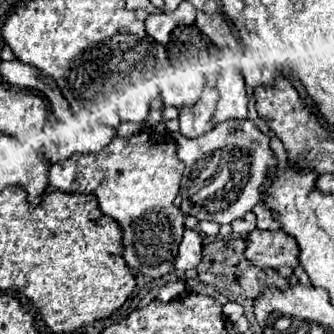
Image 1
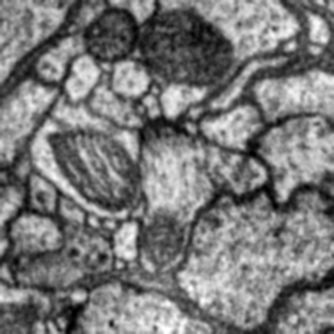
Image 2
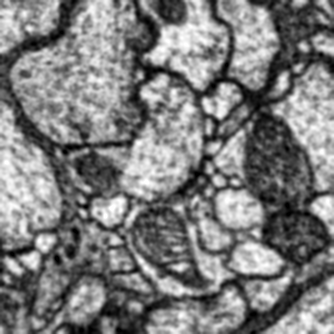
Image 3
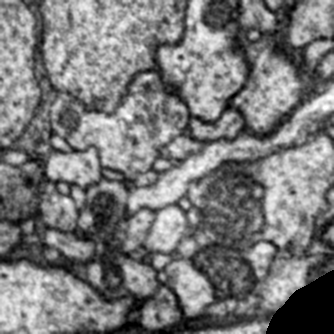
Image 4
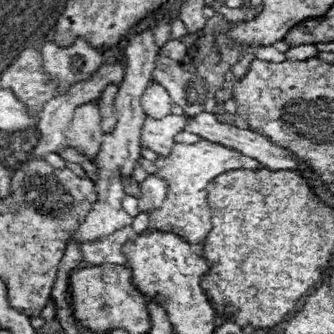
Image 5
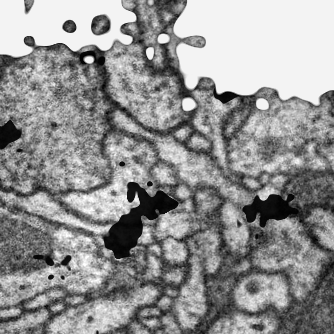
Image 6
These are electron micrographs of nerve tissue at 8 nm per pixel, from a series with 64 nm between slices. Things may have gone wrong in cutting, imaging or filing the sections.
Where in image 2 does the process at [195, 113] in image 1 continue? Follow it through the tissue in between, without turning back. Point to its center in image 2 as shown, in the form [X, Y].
[123, 113]

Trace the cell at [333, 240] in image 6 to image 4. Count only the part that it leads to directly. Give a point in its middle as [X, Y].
[195, 295]

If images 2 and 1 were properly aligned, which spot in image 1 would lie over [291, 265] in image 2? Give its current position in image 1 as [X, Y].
[23, 269]

